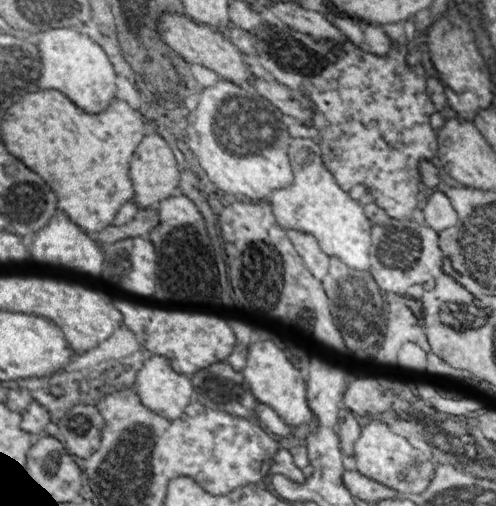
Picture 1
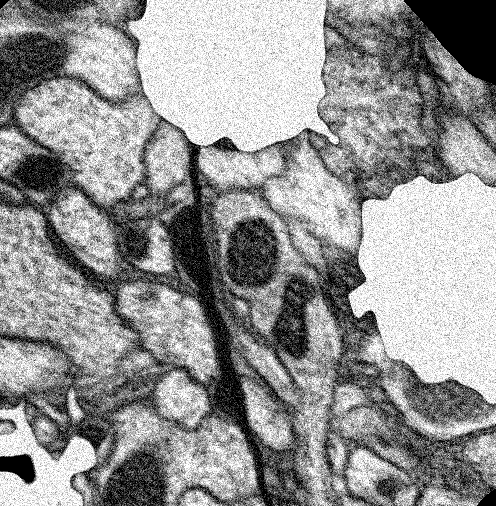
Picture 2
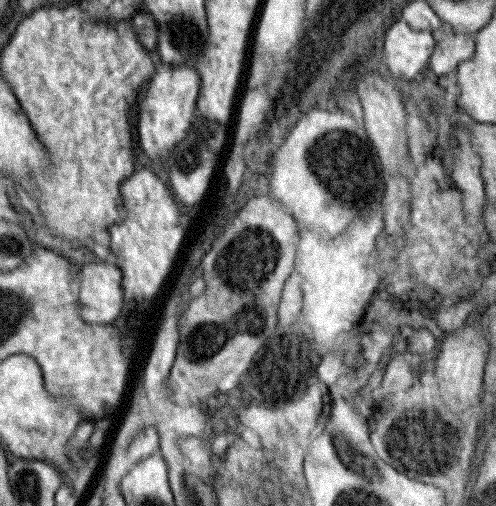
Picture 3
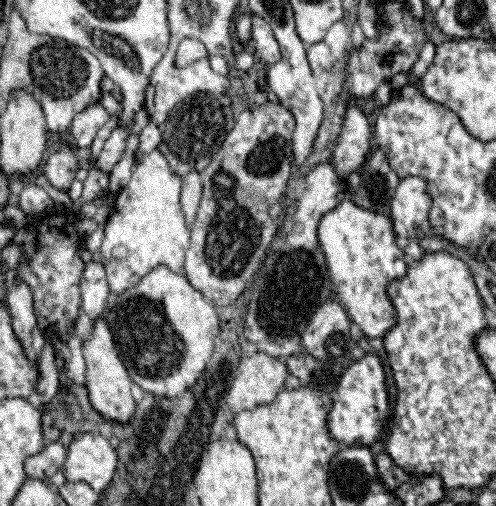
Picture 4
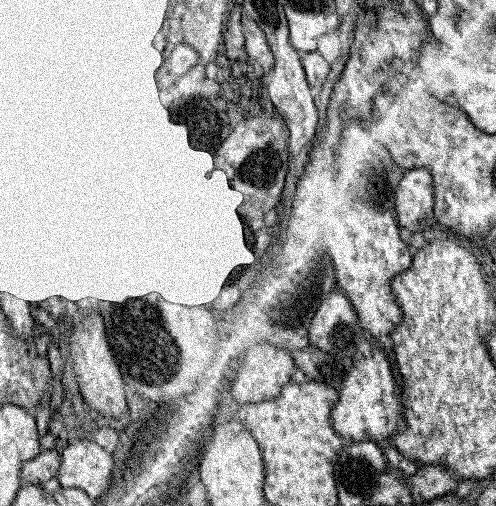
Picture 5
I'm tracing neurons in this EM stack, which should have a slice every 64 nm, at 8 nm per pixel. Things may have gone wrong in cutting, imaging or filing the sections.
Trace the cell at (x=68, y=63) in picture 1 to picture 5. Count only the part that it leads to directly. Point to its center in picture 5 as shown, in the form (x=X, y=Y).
(x=233, y=471)

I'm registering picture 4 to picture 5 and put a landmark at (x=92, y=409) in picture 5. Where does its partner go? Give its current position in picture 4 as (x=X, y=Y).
(x=97, y=402)

